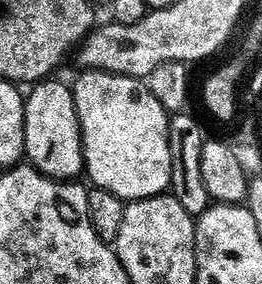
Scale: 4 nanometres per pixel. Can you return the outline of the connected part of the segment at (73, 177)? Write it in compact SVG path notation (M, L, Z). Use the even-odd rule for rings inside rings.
M50 78L40 84L32 85L25 101L25 155L28 163L53 180L76 181L80 177L77 175L85 172L85 143L81 137L81 123L73 89L68 83L60 84L57 78Z

